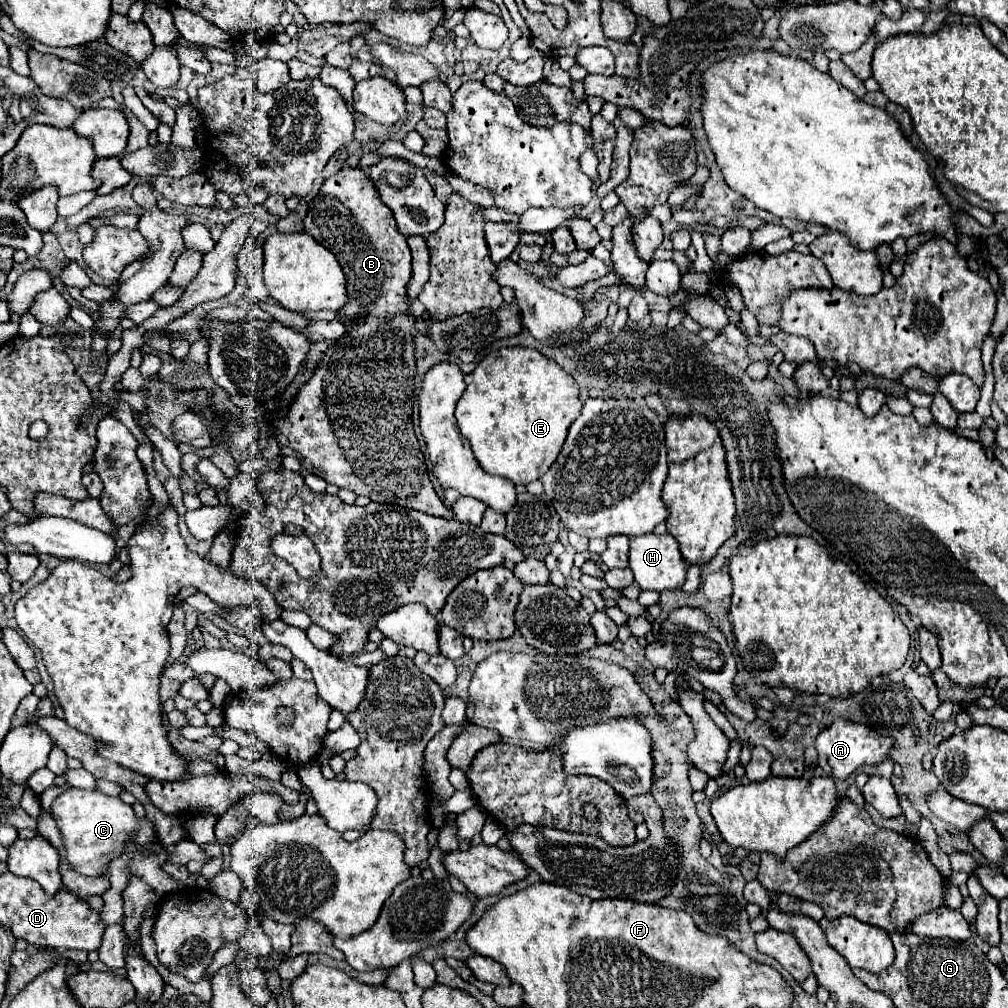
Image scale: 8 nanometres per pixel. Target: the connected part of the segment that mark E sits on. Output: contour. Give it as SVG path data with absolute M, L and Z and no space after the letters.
M502 347L488 353L470 375L456 419L486 473L528 485L550 469L580 411L576 381L554 361L544 359L536 349Z

